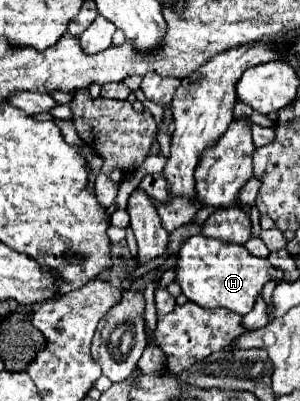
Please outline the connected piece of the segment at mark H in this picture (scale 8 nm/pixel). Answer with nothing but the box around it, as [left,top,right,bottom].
[174,234,276,314]

